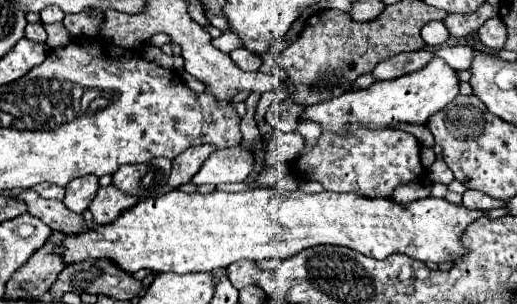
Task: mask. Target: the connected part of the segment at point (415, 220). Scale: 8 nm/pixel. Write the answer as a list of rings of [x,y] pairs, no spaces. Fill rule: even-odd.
[[[274,187],[240,193],[212,191],[208,195],[174,189],[160,197],[140,201],[110,225],[70,235],[56,253],[64,255],[64,263],[108,257],[128,273],[136,273],[138,269],[194,273],[228,267],[242,259],[282,261],[302,249],[324,243],[344,245],[374,259],[404,253],[424,263],[442,263],[460,257],[464,251],[460,235],[482,215],[484,211],[470,211],[464,205],[452,205],[446,199],[434,197],[400,205],[392,199],[368,199],[356,193],[322,191],[308,195]]]

